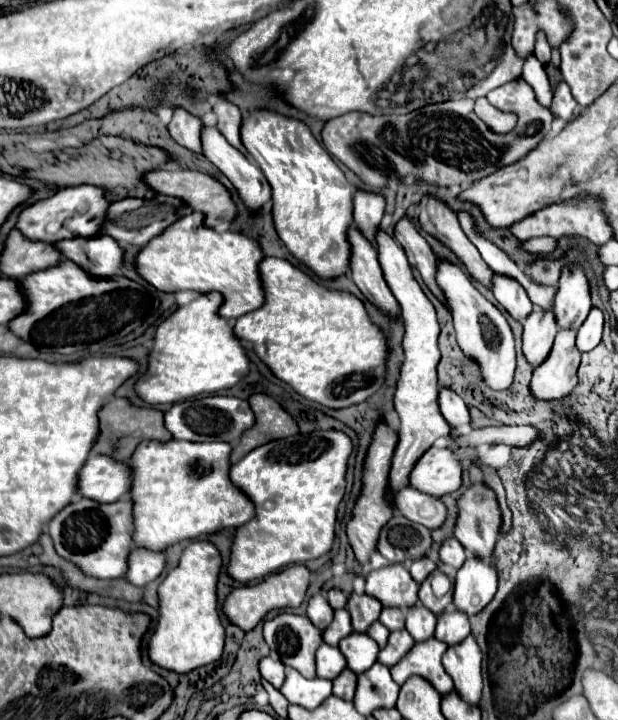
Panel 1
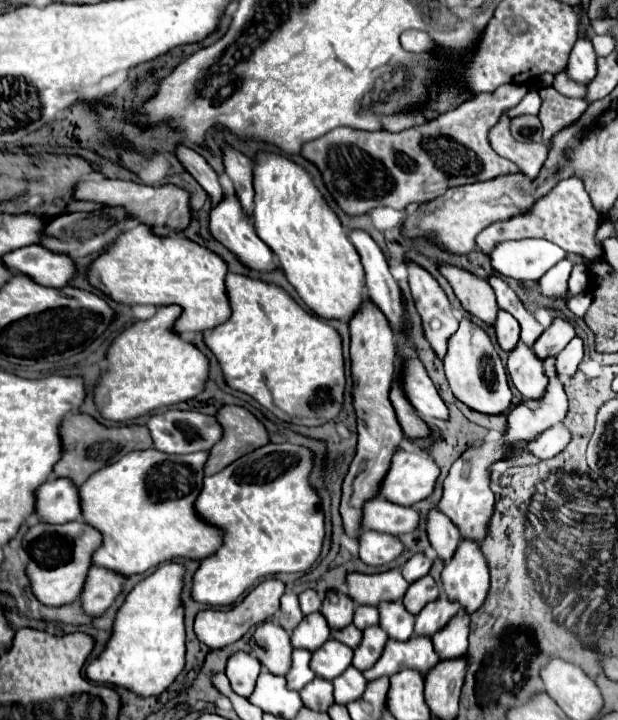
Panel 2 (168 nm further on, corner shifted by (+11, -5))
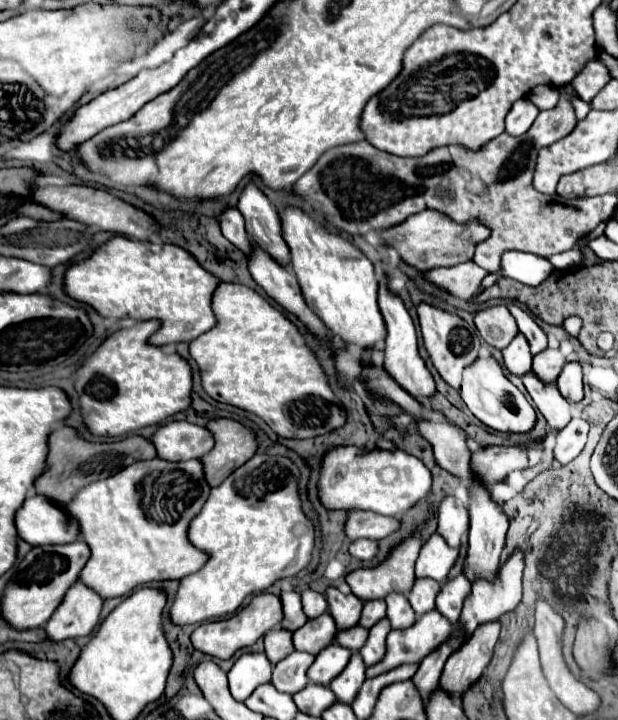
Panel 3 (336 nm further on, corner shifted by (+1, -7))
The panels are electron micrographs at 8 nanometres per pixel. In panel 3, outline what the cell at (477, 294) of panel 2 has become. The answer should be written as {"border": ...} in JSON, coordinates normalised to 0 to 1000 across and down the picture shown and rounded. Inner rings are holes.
{"border":[[[806,424],[806,426],[790,426],[790,429],[780,429],[767,438],[767,449],[770,449],[770,457],[777,463],[777,468],[803,482],[803,485],[816,485],[825,479],[825,474],[838,465],[838,454],[835,454],[835,446],[832,440],[825,438],[825,432],[816,426],[816,424]]]}

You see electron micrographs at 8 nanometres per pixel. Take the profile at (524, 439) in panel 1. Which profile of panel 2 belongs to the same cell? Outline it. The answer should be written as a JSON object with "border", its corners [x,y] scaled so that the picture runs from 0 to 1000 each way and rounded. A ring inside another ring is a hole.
{"border":[[[896,590],[893,596],[883,596],[874,607],[867,607],[867,613],[854,613],[854,618],[848,618],[848,626],[861,629],[871,638],[890,638],[896,632],[903,632],[922,613],[922,601],[913,590]]]}

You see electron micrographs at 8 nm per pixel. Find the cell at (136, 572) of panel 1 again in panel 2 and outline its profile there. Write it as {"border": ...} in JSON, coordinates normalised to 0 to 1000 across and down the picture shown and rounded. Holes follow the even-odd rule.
{"border":[[[149,788],[133,821],[136,849],[152,857],[165,854],[197,821],[204,804],[207,801],[201,801],[197,796],[188,796],[168,788]]]}

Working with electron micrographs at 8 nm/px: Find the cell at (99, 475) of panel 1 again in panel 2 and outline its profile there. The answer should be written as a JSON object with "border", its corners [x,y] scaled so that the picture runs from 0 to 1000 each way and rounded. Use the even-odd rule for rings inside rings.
{"border":[[[78,665],[58,682],[58,713],[78,726],[107,726],[133,721],[129,676],[110,665]]]}

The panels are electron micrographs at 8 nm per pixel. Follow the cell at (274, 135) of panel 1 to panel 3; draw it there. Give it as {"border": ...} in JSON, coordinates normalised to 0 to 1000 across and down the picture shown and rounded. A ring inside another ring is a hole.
{"border":[[[463,290],[453,307],[456,329],[472,351],[469,365],[498,426],[505,426],[537,465],[550,468],[560,479],[579,479],[583,485],[612,482],[625,468],[625,451],[612,429],[605,368],[566,335],[528,321],[485,290]]]}

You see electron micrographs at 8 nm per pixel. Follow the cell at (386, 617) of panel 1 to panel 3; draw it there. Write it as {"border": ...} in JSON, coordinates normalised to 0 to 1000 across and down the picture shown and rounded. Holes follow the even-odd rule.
{"border":[[[589,835],[589,846],[586,846],[586,857],[583,857],[583,868],[599,874],[602,868],[608,868],[618,857],[625,857],[625,838],[615,835]]]}

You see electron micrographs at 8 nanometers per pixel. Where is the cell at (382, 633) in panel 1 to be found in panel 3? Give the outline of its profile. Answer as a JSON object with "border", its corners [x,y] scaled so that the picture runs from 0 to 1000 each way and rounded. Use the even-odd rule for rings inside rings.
{"border":[[[576,868],[560,876],[547,876],[540,882],[540,890],[566,904],[579,904],[586,899],[586,893],[592,893],[592,888],[595,888],[595,874],[589,874],[586,868]]]}

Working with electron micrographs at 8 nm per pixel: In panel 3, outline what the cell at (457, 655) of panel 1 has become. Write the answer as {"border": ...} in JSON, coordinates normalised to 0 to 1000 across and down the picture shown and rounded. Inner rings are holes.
{"border":[[[832,763],[828,771],[819,779],[809,782],[806,799],[803,799],[799,807],[783,807],[783,804],[767,804],[764,807],[764,821],[754,829],[754,838],[751,838],[751,846],[748,846],[748,854],[744,854],[748,857],[744,865],[754,874],[754,885],[761,885],[764,876],[777,865],[809,860],[809,854],[828,849],[841,838],[841,829],[845,829],[845,790],[848,790],[848,768],[841,763]]]}

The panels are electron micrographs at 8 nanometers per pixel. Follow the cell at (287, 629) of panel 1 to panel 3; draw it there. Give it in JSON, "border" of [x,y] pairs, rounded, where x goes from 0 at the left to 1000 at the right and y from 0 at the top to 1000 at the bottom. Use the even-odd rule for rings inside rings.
{"border":[[[440,874],[427,885],[427,899],[430,899],[430,913],[437,915],[440,924],[447,924],[453,915],[469,910],[476,904],[472,899],[472,876],[463,874]]]}

